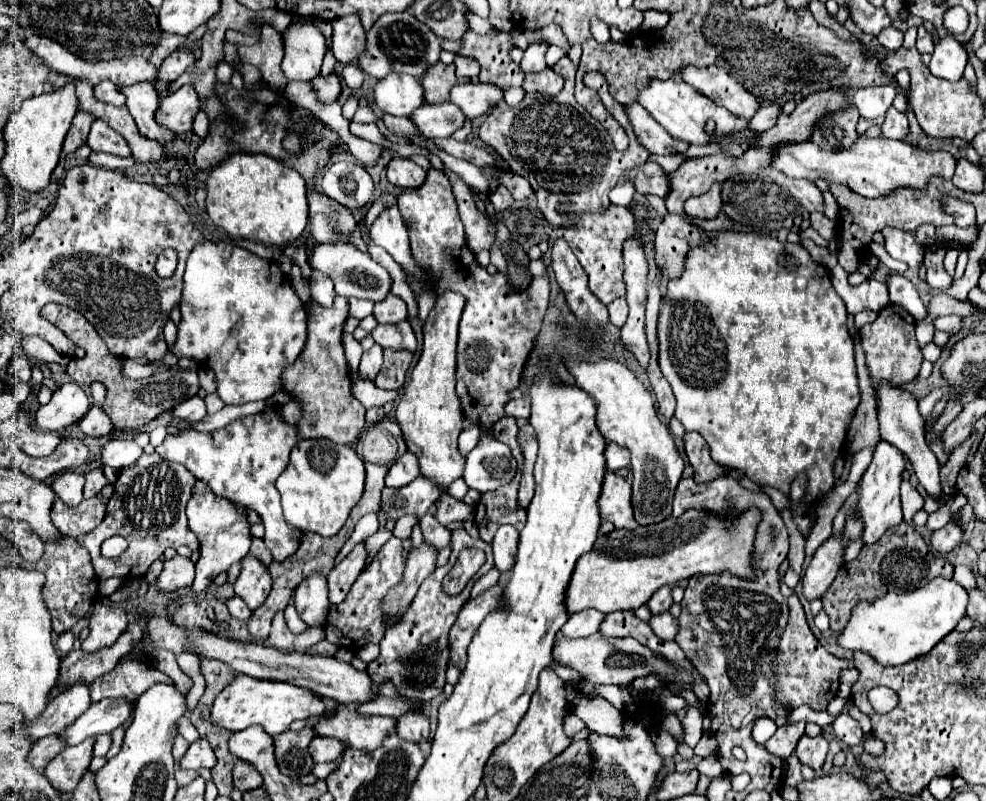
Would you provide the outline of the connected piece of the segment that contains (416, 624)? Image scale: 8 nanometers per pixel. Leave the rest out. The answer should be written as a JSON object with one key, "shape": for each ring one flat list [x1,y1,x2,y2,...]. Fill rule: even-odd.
{"shape":[[463,527,451,531,451,557,449,557,447,565,435,569,435,573,423,581,423,585,419,587,419,591,417,591,409,611,405,613,405,617,393,629,389,629,385,633,385,637,381,639,379,657,367,665,369,677,373,681,373,693,377,693,377,687,385,681,393,681,393,685,397,687,401,697,407,697,411,701,431,701,435,695,439,695,443,691,445,671,449,665,449,629,455,623,459,609,469,601,469,593,471,593,473,583,487,573,491,567,493,567,491,544,485,543,480,538,474,539],[469,545,483,549,487,561,469,581,469,585,465,587,465,591,461,595,447,597,441,589,441,581,449,573,449,569,455,565,459,551,463,547,469,547]]}

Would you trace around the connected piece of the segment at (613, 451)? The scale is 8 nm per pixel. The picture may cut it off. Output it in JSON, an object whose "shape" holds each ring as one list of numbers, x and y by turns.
{"shape":[[609,443,607,445,605,457,607,457,607,469,609,471,615,471,615,469,631,465,631,453,629,453,629,449,625,449,625,447,617,445,617,443]]}

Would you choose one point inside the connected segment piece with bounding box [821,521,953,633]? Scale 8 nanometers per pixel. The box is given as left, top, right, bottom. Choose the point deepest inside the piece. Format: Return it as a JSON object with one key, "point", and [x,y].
{"point":[900,561]}

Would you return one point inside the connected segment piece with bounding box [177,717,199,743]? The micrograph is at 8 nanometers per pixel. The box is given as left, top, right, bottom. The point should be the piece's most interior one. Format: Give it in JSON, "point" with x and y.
{"point":[185,728]}

